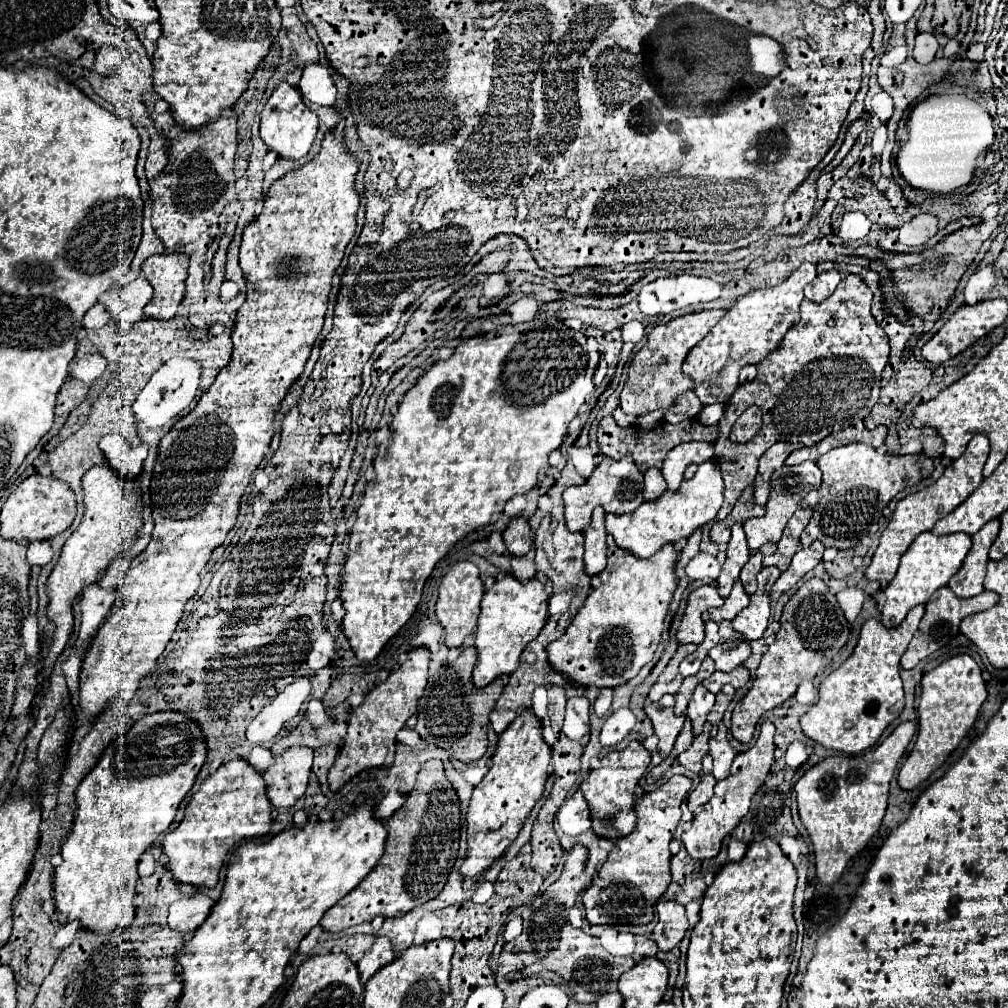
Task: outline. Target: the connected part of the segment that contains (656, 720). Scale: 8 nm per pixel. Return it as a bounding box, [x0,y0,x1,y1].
[645,694,685,756]

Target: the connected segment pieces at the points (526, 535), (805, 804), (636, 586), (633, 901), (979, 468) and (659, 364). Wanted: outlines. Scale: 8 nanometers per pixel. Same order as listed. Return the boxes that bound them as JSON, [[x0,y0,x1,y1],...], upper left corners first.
[[503,518,533,556],[795,722,915,884],[547,538,679,688],[583,776,691,924],[865,434,989,582],[621,310,725,416]]

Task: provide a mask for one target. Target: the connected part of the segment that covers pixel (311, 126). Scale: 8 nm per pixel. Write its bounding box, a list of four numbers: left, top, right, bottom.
[261,82,317,160]

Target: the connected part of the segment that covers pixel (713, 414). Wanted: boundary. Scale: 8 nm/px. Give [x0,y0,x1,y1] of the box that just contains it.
[699,404,725,424]

